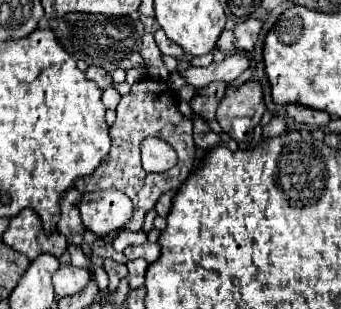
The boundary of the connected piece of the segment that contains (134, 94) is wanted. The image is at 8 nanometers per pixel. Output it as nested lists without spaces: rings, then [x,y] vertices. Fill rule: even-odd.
[[[143,78],[143,80],[139,80],[139,82],[135,82],[135,84],[131,86],[131,92],[129,92],[127,96],[123,96],[121,102],[119,102],[119,106],[117,106],[117,120],[115,120],[115,124],[111,126],[111,140],[113,140],[111,152],[109,152],[109,156],[103,160],[103,164],[101,164],[93,174],[77,178],[75,184],[73,184],[79,192],[93,192],[93,190],[109,190],[109,188],[115,188],[115,190],[125,192],[125,194],[131,198],[131,202],[133,202],[133,206],[135,206],[133,218],[131,218],[123,228],[119,228],[119,230],[115,230],[115,232],[111,232],[111,234],[99,238],[99,240],[103,240],[103,242],[107,242],[107,244],[111,244],[111,242],[115,240],[115,236],[117,236],[121,230],[139,232],[141,226],[143,226],[145,214],[155,206],[155,202],[157,202],[165,192],[177,190],[177,186],[181,186],[181,184],[185,182],[185,178],[191,174],[191,170],[193,170],[193,166],[195,166],[195,162],[193,162],[193,160],[195,160],[193,122],[191,122],[187,116],[183,116],[183,114],[179,112],[179,108],[177,108],[177,98],[175,98],[175,94],[171,92],[171,88],[167,86],[167,82],[163,82],[163,80]],[[147,136],[161,138],[161,140],[165,140],[165,142],[169,142],[169,144],[173,146],[173,150],[175,150],[177,156],[179,156],[179,164],[177,164],[173,170],[167,170],[167,172],[163,172],[163,174],[149,174],[149,172],[145,172],[145,170],[141,168],[139,144],[141,144],[141,140],[147,138]]]

